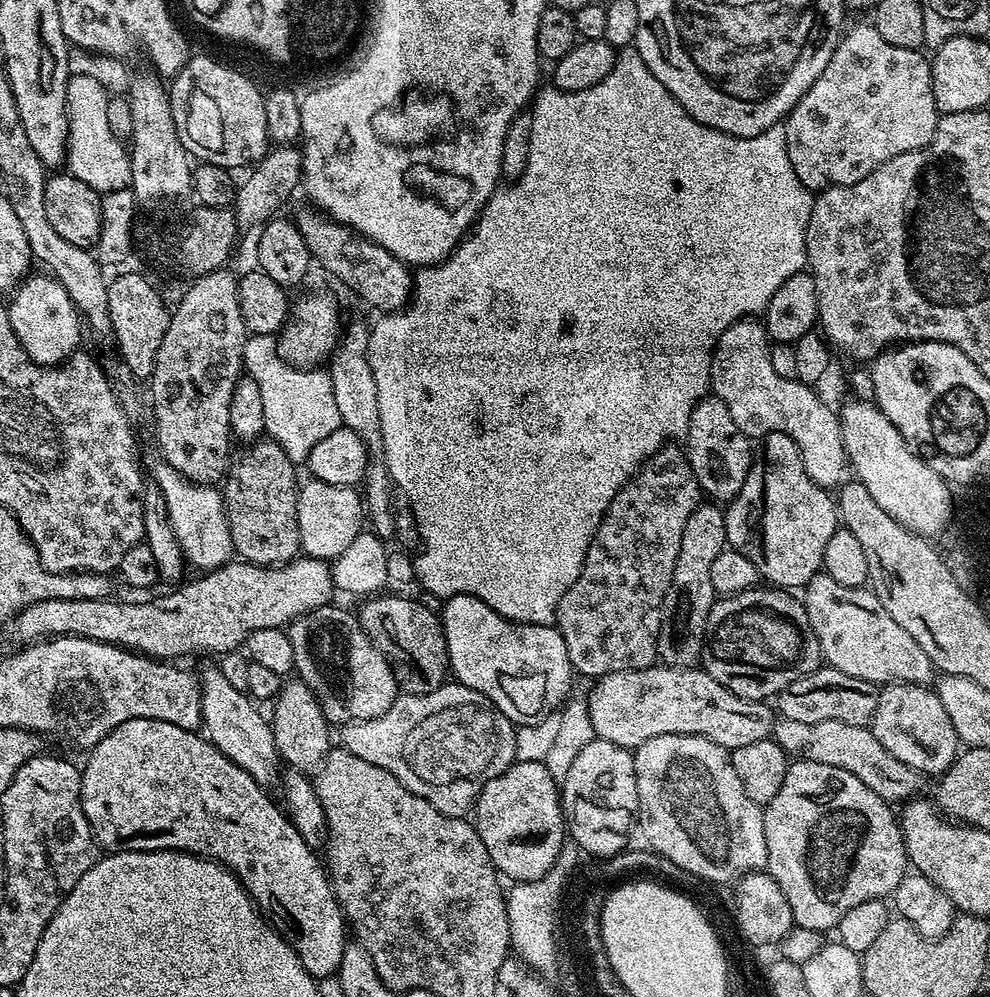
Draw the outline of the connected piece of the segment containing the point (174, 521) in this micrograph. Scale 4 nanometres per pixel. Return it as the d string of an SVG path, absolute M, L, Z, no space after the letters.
M156 458L152 464L152 478L162 498L166 502L168 521L174 530L174 538L178 538L178 546L182 550L185 561L196 570L212 572L233 559L234 549L232 535L228 525L228 508L220 497L219 487L197 486L187 480L174 466L170 466L162 458Z

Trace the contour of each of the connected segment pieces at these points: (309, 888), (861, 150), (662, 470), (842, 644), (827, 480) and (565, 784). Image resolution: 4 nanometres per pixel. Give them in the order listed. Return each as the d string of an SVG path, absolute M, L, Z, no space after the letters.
M134 718L122 722L122 726L94 745L87 753L88 761L82 764L80 808L86 814L96 843L104 850L179 850L215 860L240 879L252 903L279 925L281 938L295 950L296 957L311 976L336 976L346 943L346 921L321 857L320 860L316 857L317 853L303 840L289 817L280 813L279 806L264 793L267 791L260 783L223 756L211 740L196 735L200 734L174 726L174 722Z
M868 22L850 29L849 32L847 29L841 35L840 45L836 47L836 52L830 58L826 70L822 70L822 74L814 82L814 86L810 86L806 90L804 97L794 105L783 121L786 130L786 154L790 154L790 166L794 166L794 174L798 174L802 183L810 190L823 190L853 184L862 178L866 178L878 166L890 162L890 158L898 158L898 154L906 154L919 148L925 148L932 141L942 113L936 109L936 103L934 102L932 65L929 57L927 55L924 57L923 54L923 51L917 49L903 49L902 46L892 46L889 42L886 42L885 38L882 38L882 34L878 32L876 27Z
M665 446L657 449L652 456L647 457L644 463L640 465L635 477L629 480L617 492L616 497L608 503L608 509L601 516L600 524L596 527L594 538L586 550L586 558L584 559L582 570L578 574L578 578L570 586L570 590L566 590L562 594L562 598L556 607L555 627L560 629L562 638L566 642L566 654L570 654L570 662L573 669L579 675L581 672L584 676L599 678L611 672L629 672L630 670L638 670L639 668L650 668L657 663L656 639L658 638L658 630L660 629L660 608L664 604L664 595L670 586L674 562L678 558L678 550L682 546L682 530L686 530L686 518L690 518L690 514L694 514L694 510L701 502L702 493L700 491L700 483L690 466L687 455L681 449L679 452L676 446Z
M823 570L810 578L803 589L804 609L820 643L823 663L842 670L842 674L850 674L850 678L862 678L877 686L897 682L931 685L934 669L926 650L894 622L887 603L880 601L870 589L844 586Z
M745 318L735 324L731 324L716 340L716 346L712 350L712 379L711 391L722 402L726 402L726 410L730 410L730 418L749 438L763 438L771 432L781 432L790 438L798 446L802 454L802 466L806 466L806 474L819 488L836 490L845 483L850 465L847 456L844 455L844 443L840 433L840 417L822 397L816 393L815 387L806 385L792 376L783 376L774 370L772 361L772 348L768 329L763 323L752 318Z
M599 738L582 746L578 758L574 758L570 770L562 778L559 794L567 835L570 837L571 843L575 844L581 853L588 855L589 852L592 856L609 858L629 847L628 831L632 828L632 820L634 824L634 814L640 811L634 755L629 749Z

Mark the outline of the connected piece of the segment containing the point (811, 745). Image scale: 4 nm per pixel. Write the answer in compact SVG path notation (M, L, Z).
M781 719L774 729L774 739L777 744L783 746L789 757L810 762L822 762L826 766L838 766L842 770L854 774L854 778L858 778L858 782L870 786L870 790L874 790L874 794L878 794L889 802L897 802L896 800L907 802L919 793L916 791L920 788L920 780L922 781L921 773L915 772L906 762L900 762L894 754L890 754L890 750L886 750L886 746L882 746L882 742L878 742L871 727L850 722L834 722L833 720L807 724L806 722Z

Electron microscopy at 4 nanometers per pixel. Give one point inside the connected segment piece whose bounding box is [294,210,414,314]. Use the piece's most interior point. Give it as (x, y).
(373, 274)

